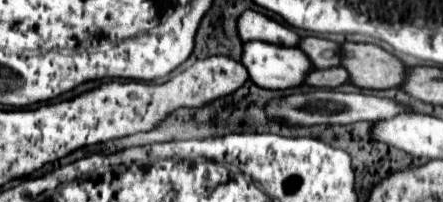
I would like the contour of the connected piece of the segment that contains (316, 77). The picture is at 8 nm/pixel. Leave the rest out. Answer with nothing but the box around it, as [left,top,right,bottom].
[307,67,349,89]

